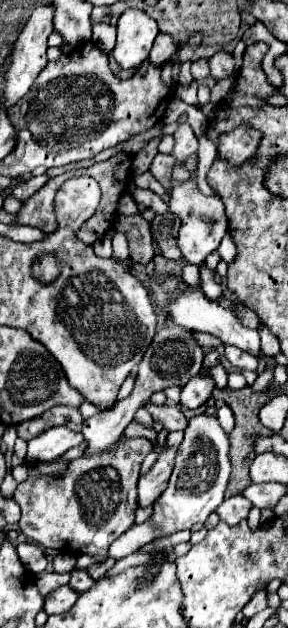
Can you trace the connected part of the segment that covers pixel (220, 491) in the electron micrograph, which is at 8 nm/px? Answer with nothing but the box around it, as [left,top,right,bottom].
[108,417,230,559]

